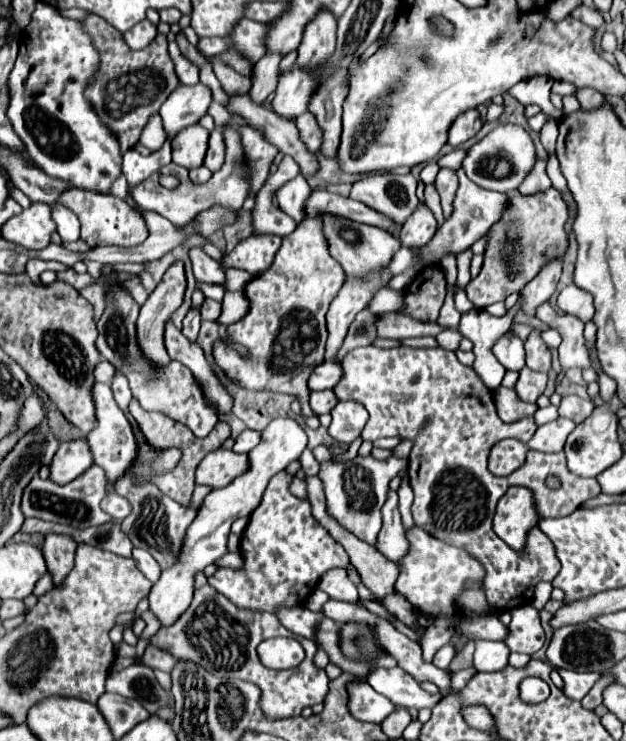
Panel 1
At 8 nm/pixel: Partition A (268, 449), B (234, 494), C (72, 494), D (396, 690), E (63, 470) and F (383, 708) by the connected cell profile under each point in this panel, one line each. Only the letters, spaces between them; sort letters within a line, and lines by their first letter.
A B
C
D
E
F

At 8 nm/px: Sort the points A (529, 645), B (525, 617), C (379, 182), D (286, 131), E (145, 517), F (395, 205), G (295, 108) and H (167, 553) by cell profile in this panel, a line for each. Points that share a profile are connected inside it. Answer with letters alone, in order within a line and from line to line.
A B
C F
D
E H
G

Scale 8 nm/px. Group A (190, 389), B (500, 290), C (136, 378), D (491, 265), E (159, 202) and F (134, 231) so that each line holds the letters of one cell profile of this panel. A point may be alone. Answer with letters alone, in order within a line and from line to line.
A C
B D
E
F

